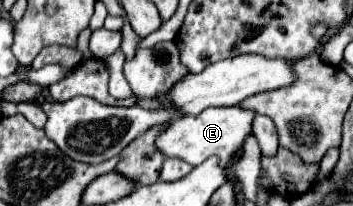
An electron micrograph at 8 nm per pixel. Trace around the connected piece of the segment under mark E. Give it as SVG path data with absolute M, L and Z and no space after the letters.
M239 105L211 107L211 109L205 109L197 117L175 119L175 123L171 123L167 129L163 129L159 133L159 137L155 139L155 147L159 153L163 153L163 157L181 159L193 167L201 165L205 159L209 159L213 155L219 159L221 167L229 167L235 153L241 151L245 137L251 133L253 117L255 117L253 111L241 109Z

